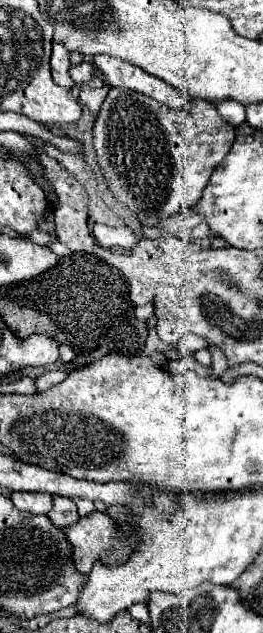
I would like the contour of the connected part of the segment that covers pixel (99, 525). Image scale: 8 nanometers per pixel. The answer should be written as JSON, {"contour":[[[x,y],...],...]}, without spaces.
{"contour":[[[91,512],[89,516],[81,516],[77,524],[67,526],[67,540],[73,544],[73,558],[77,568],[89,574],[95,558],[107,564],[119,564],[129,556],[131,546],[125,546],[125,540],[119,542],[115,536],[119,524],[115,524],[103,512]]]}

